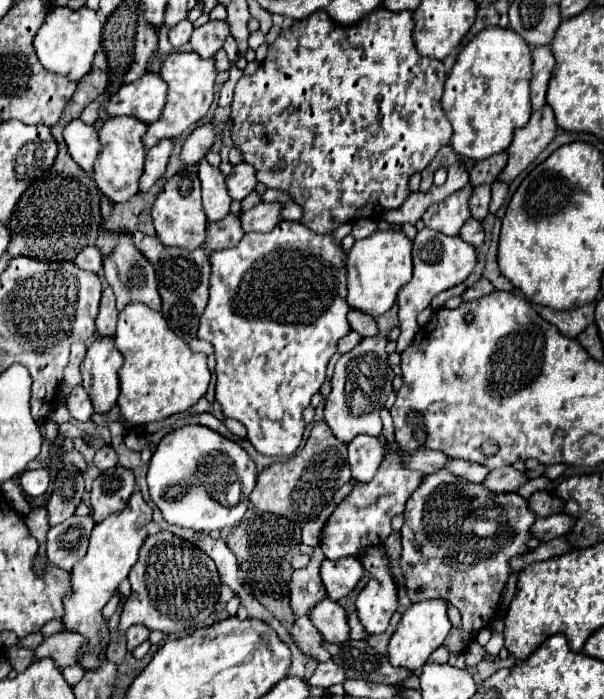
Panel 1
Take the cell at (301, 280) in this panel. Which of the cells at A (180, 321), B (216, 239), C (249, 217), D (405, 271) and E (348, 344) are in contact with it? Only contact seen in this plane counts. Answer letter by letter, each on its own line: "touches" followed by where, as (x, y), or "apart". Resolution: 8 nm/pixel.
A: touches (208, 293)
B: touches (228, 247)
C: touches (263, 232)
D: touches (346, 281)
E: touches (340, 338)

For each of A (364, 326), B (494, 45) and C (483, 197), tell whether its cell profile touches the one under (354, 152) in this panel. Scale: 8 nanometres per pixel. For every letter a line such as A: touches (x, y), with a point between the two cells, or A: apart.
A: apart
B: touches (443, 111)
C: apart

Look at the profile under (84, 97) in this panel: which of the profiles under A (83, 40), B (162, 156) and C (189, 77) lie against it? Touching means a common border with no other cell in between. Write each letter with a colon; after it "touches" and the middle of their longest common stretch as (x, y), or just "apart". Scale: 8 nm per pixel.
A: touches (91, 65)
B: apart
C: apart

